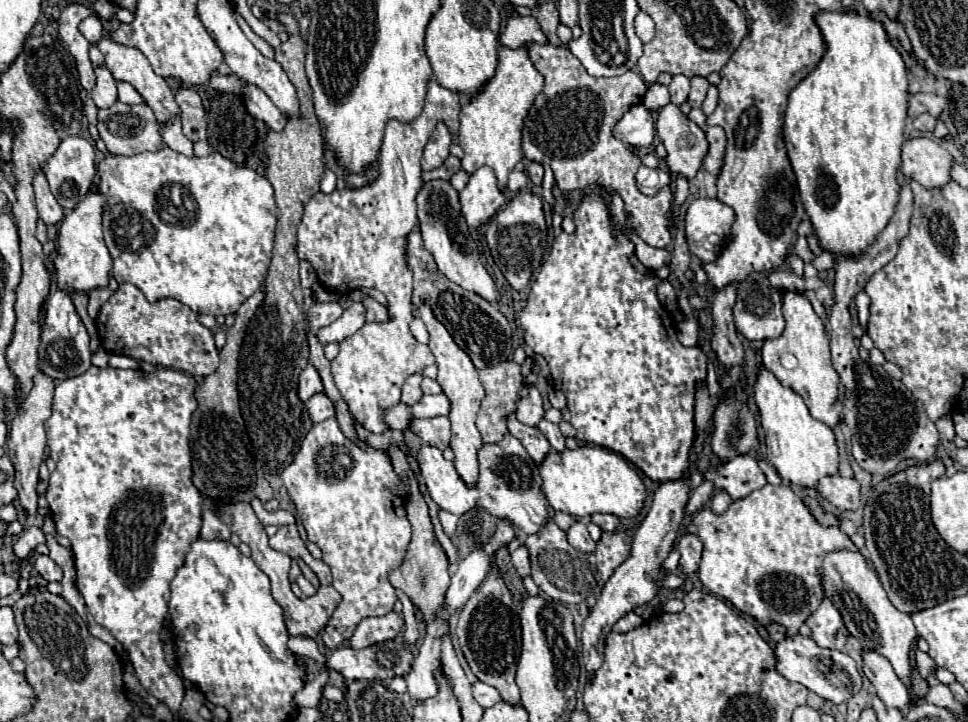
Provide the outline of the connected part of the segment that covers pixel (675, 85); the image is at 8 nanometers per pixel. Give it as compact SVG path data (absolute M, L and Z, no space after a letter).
M676 74L672 78L672 84L668 86L670 88L670 102L674 102L676 106L680 106L682 102L686 102L688 98L688 90L690 90L690 80L682 74Z

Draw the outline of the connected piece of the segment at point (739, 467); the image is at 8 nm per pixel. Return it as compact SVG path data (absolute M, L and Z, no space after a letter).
M752 454L736 456L726 464L718 464L704 474L706 480L712 480L716 488L726 490L732 500L740 500L746 494L762 488L766 484L766 476L760 470L756 458Z

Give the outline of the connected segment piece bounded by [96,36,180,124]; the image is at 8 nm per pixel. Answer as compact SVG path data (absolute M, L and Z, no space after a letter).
M102 36L96 46L98 46L100 52L104 54L106 68L112 72L112 76L114 76L116 80L124 80L124 82L132 84L132 86L142 94L142 98L146 100L146 104L152 108L152 112L154 112L154 116L158 118L158 122L168 124L174 114L180 114L180 108L178 108L178 104L176 104L176 100L174 100L174 94L172 94L168 82L166 82L162 76L154 74L148 58L146 58L138 48L130 48L130 46L124 46L124 44L116 44L114 40L110 40L110 36Z

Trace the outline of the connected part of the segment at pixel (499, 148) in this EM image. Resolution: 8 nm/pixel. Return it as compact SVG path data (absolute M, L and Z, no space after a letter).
M500 46L498 48L498 68L496 74L480 94L476 94L470 102L466 102L460 110L460 130L458 144L464 150L462 168L472 174L480 166L490 166L496 172L498 184L504 188L508 182L508 174L514 170L516 162L524 158L522 152L522 126L528 110L534 104L534 98L542 92L544 78L536 70L534 62L530 62L528 48L520 46L516 50Z

